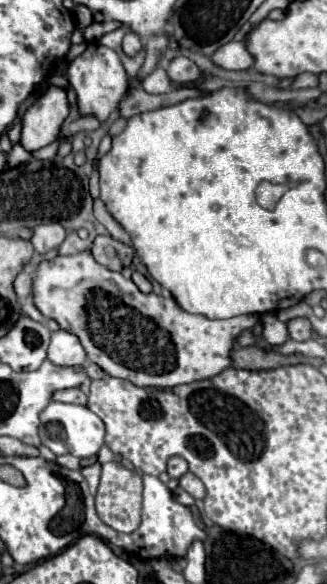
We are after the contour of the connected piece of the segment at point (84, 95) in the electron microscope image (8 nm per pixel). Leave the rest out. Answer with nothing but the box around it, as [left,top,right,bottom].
[69,42,129,122]

